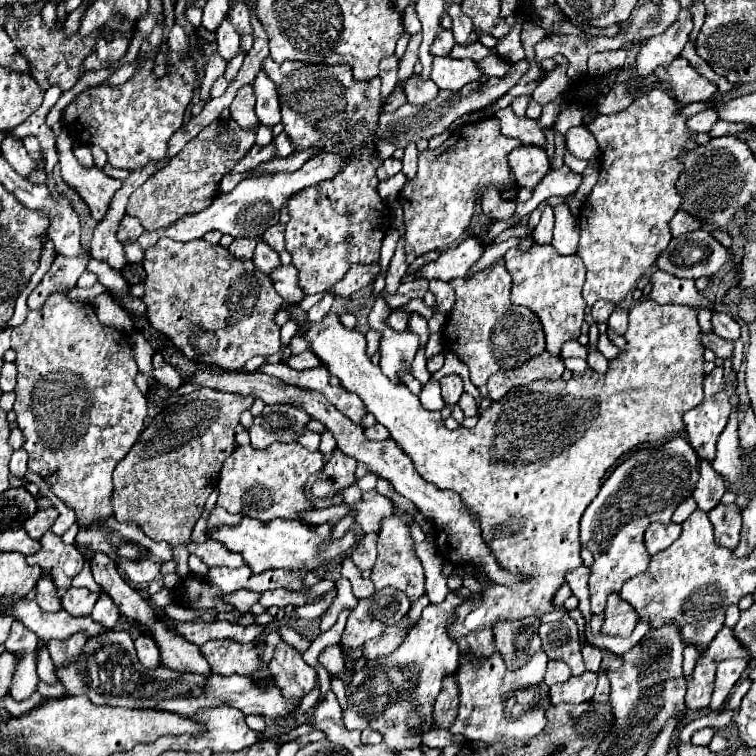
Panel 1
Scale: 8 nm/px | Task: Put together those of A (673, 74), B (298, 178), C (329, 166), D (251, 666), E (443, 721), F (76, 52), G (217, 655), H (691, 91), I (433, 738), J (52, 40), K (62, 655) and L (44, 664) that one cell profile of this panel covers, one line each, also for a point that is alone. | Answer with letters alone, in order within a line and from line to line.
A H
B C
D G
E
F J
I
K
L

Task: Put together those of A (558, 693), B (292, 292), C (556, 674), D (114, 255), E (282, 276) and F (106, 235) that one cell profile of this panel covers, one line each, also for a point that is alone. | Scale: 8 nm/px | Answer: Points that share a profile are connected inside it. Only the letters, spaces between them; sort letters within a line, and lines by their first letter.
A
B E
C
D F

